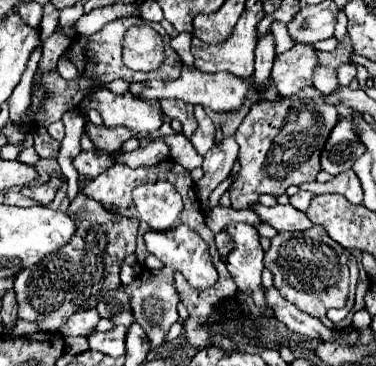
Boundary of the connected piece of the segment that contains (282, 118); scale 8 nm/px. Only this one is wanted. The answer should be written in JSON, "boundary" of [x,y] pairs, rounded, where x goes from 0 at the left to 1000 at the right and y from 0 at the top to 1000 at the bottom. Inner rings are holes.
{"boundary":[[[809,238],[777,265],[745,276],[691,270],[676,281],[628,358],[628,385],[638,396],[638,467],[612,511],[617,566],[654,571],[670,555],[686,555],[697,527],[739,538],[771,505],[835,495],[851,467],[851,418],[894,336],[894,292],[872,281],[840,238]]]}

